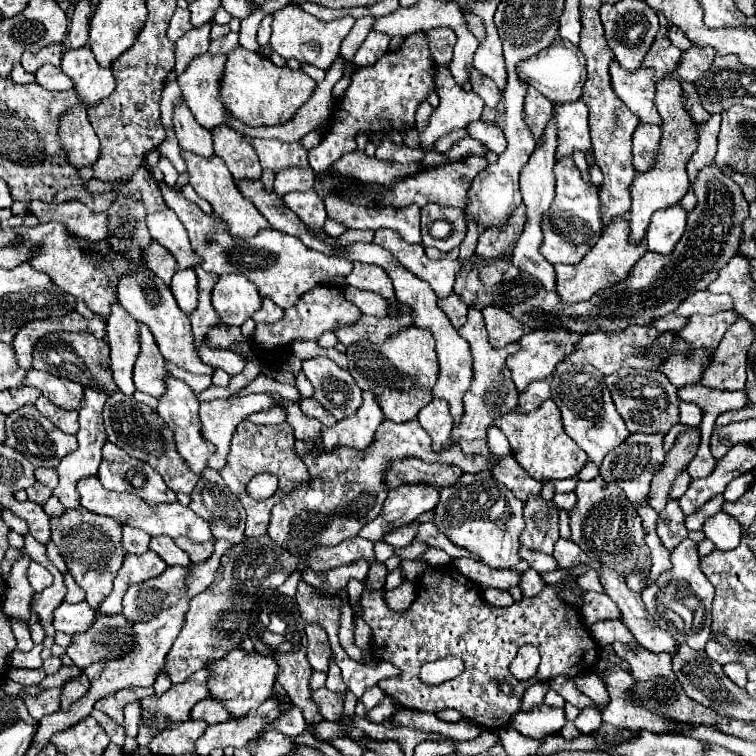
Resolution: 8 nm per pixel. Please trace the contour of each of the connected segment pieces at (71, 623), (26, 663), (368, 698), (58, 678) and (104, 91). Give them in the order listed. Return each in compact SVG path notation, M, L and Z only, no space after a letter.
M63 601L55 611L53 611L53 625L57 631L63 631L67 635L73 633L83 633L89 629L89 625L95 619L95 611L85 603L67 603Z
M35 645L35 649L31 649L27 655L21 655L21 667L25 669L37 669L41 667L41 649L43 645Z
M375 685L375 687L369 687L369 689L363 693L361 703L363 703L367 709L373 709L375 705L381 703L381 697L385 697L385 693L381 693L381 689L377 689L377 685Z
M61 667L57 673L55 673L55 677L45 677L41 683L39 683L39 687L41 689L51 689L51 687L61 687L63 683L67 683L71 677L77 677L81 671L77 669L77 667Z
M89 47L65 51L61 59L61 71L75 83L79 101L89 107L109 97L115 89L111 69L103 69L101 65L97 65Z

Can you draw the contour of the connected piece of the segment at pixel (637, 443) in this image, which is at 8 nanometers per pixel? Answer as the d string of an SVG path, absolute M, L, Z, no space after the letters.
M633 433L629 435L617 449L609 451L601 463L601 477L609 483L617 483L617 487L621 487L627 497L631 501L635 501L635 509L643 521L643 529L645 529L645 543L651 549L651 575L649 575L649 583L657 581L659 573L669 569L669 551L661 545L655 527L657 527L657 513L655 509L649 507L647 503L647 493L649 493L649 483L653 479L653 475L657 473L657 469L663 463L663 435L645 435L645 433Z

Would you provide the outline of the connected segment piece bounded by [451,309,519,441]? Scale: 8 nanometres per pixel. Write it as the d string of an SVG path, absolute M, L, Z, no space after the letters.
M469 309L467 313L467 323L459 329L459 335L463 339L467 339L467 343L471 345L471 355L473 355L473 383L469 387L469 391L465 393L465 413L461 419L461 425L453 429L451 439L479 439L479 437L487 437L487 427L493 423L495 417L499 417L501 413L511 413L511 409L515 409L517 405L517 389L511 381L511 373L505 367L505 359L517 351L517 343L511 343L503 349L493 349L487 341L487 331L485 331L485 323L481 317L479 309Z

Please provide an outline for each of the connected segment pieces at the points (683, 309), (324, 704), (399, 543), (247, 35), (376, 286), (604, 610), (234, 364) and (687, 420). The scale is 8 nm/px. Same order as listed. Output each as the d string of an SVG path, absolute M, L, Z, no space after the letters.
M697 291L693 293L689 299L685 299L675 313L683 315L683 317L691 317L691 315L713 315L719 311L727 311L733 309L733 299L725 297L725 295L713 295L709 291Z
M313 691L313 701L319 705L321 715L329 721L343 719L343 699L333 691Z
M409 523L409 525L405 525L405 527L399 527L399 529L395 529L395 531L391 531L391 533L387 533L385 535L385 541L389 543L389 545L393 545L393 547L405 547L405 545L409 545L413 539L415 539L415 533L417 533L417 523Z
M261 9L253 11L245 21L241 21L241 31L239 31L239 45L247 51L259 51L259 45L257 45L257 27L261 23L261 19L265 17L265 13L261 13Z
M357 263L355 269L351 271L351 275L347 277L347 283L361 291L373 291L373 293L381 295L389 305L389 317L401 315L397 309L397 303L395 303L397 299L393 293L393 283L381 267L369 265L369 263Z
M583 591L581 619L585 627L591 627L597 619L619 619L619 609L609 597L605 597L605 593Z
M205 343L199 349L199 357L207 365L213 365L215 369L223 369L223 371L227 371L231 376L239 374L246 365L246 361L244 361L242 356L234 351L227 351L227 349L209 349Z
M681 401L681 405L679 405L679 413L681 413L681 423L685 423L685 425L699 425L701 423L701 409L697 407L697 405L693 405L693 403L685 403L685 401Z

